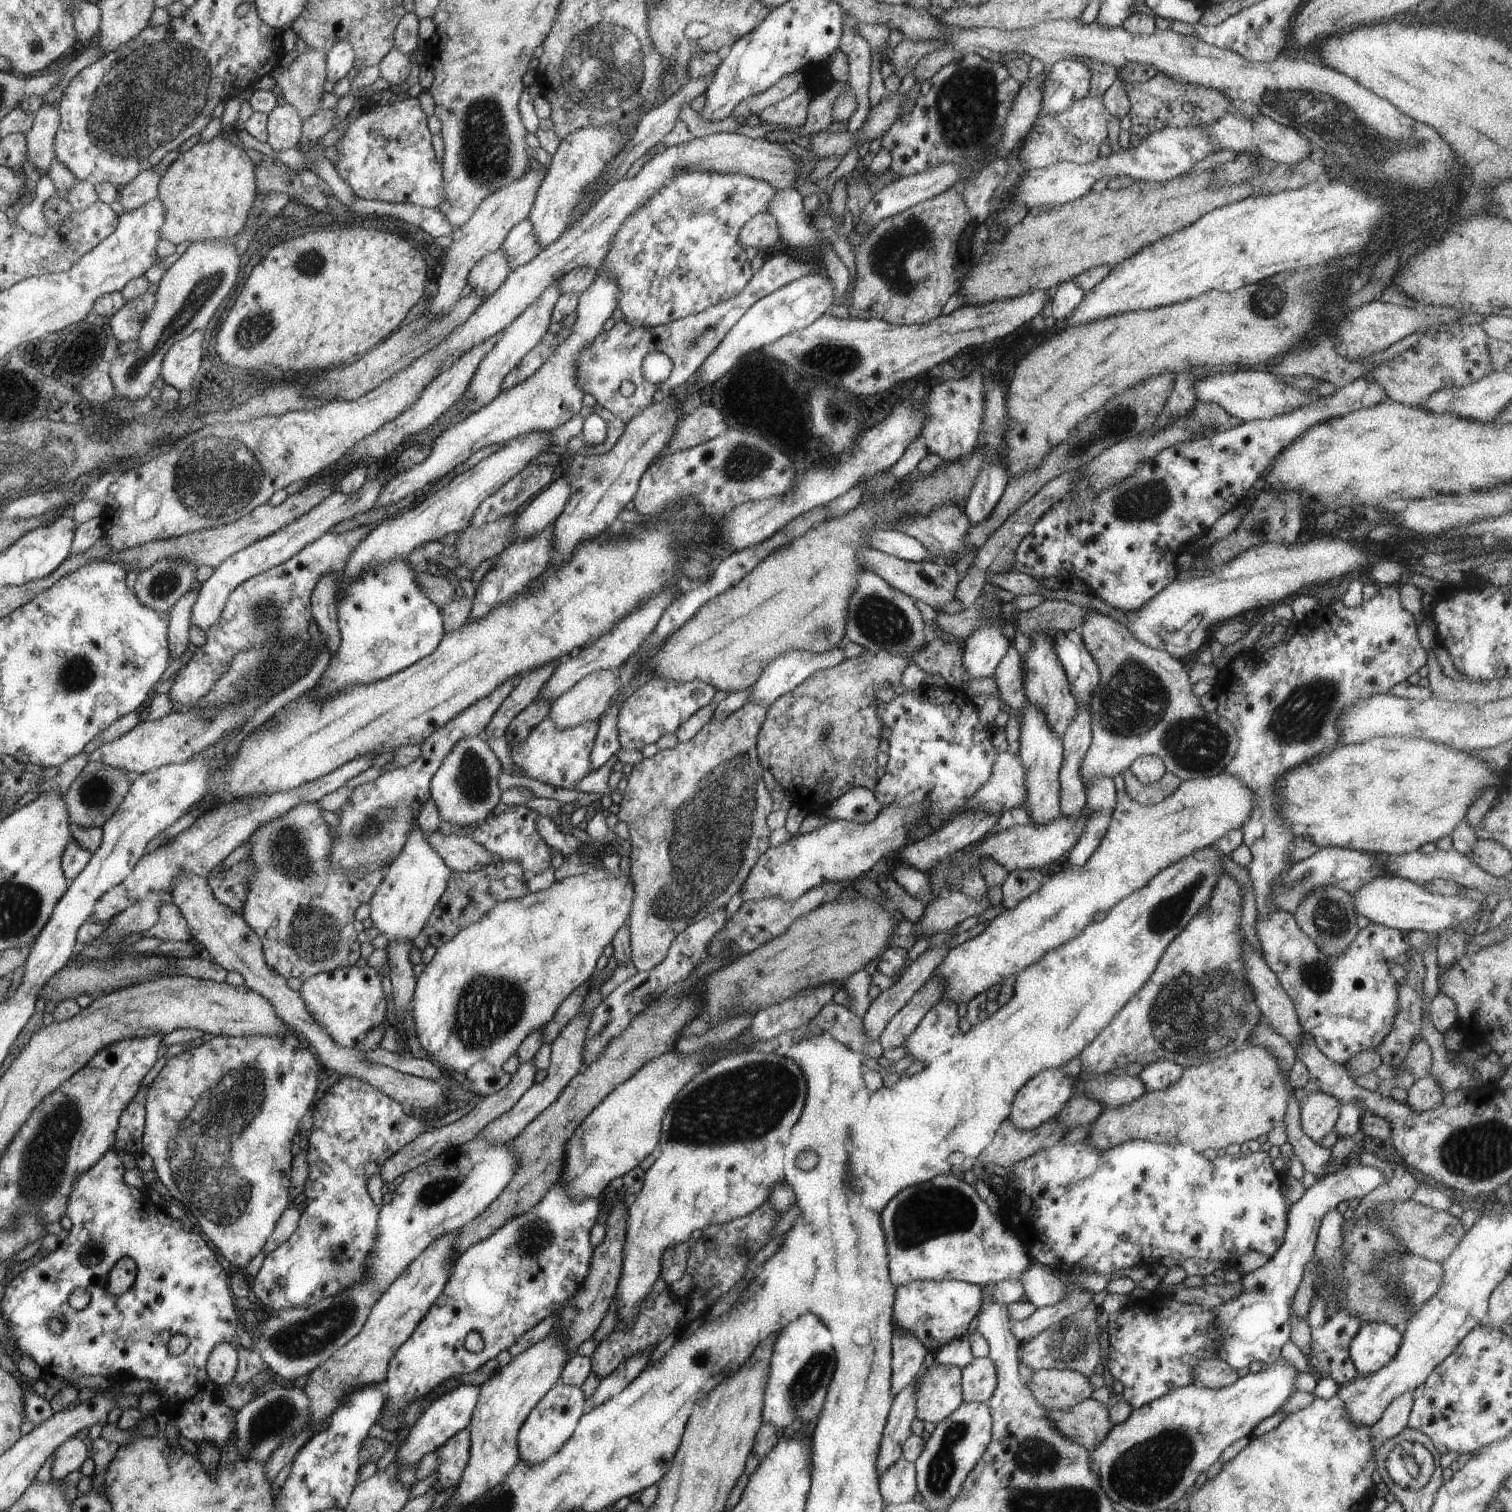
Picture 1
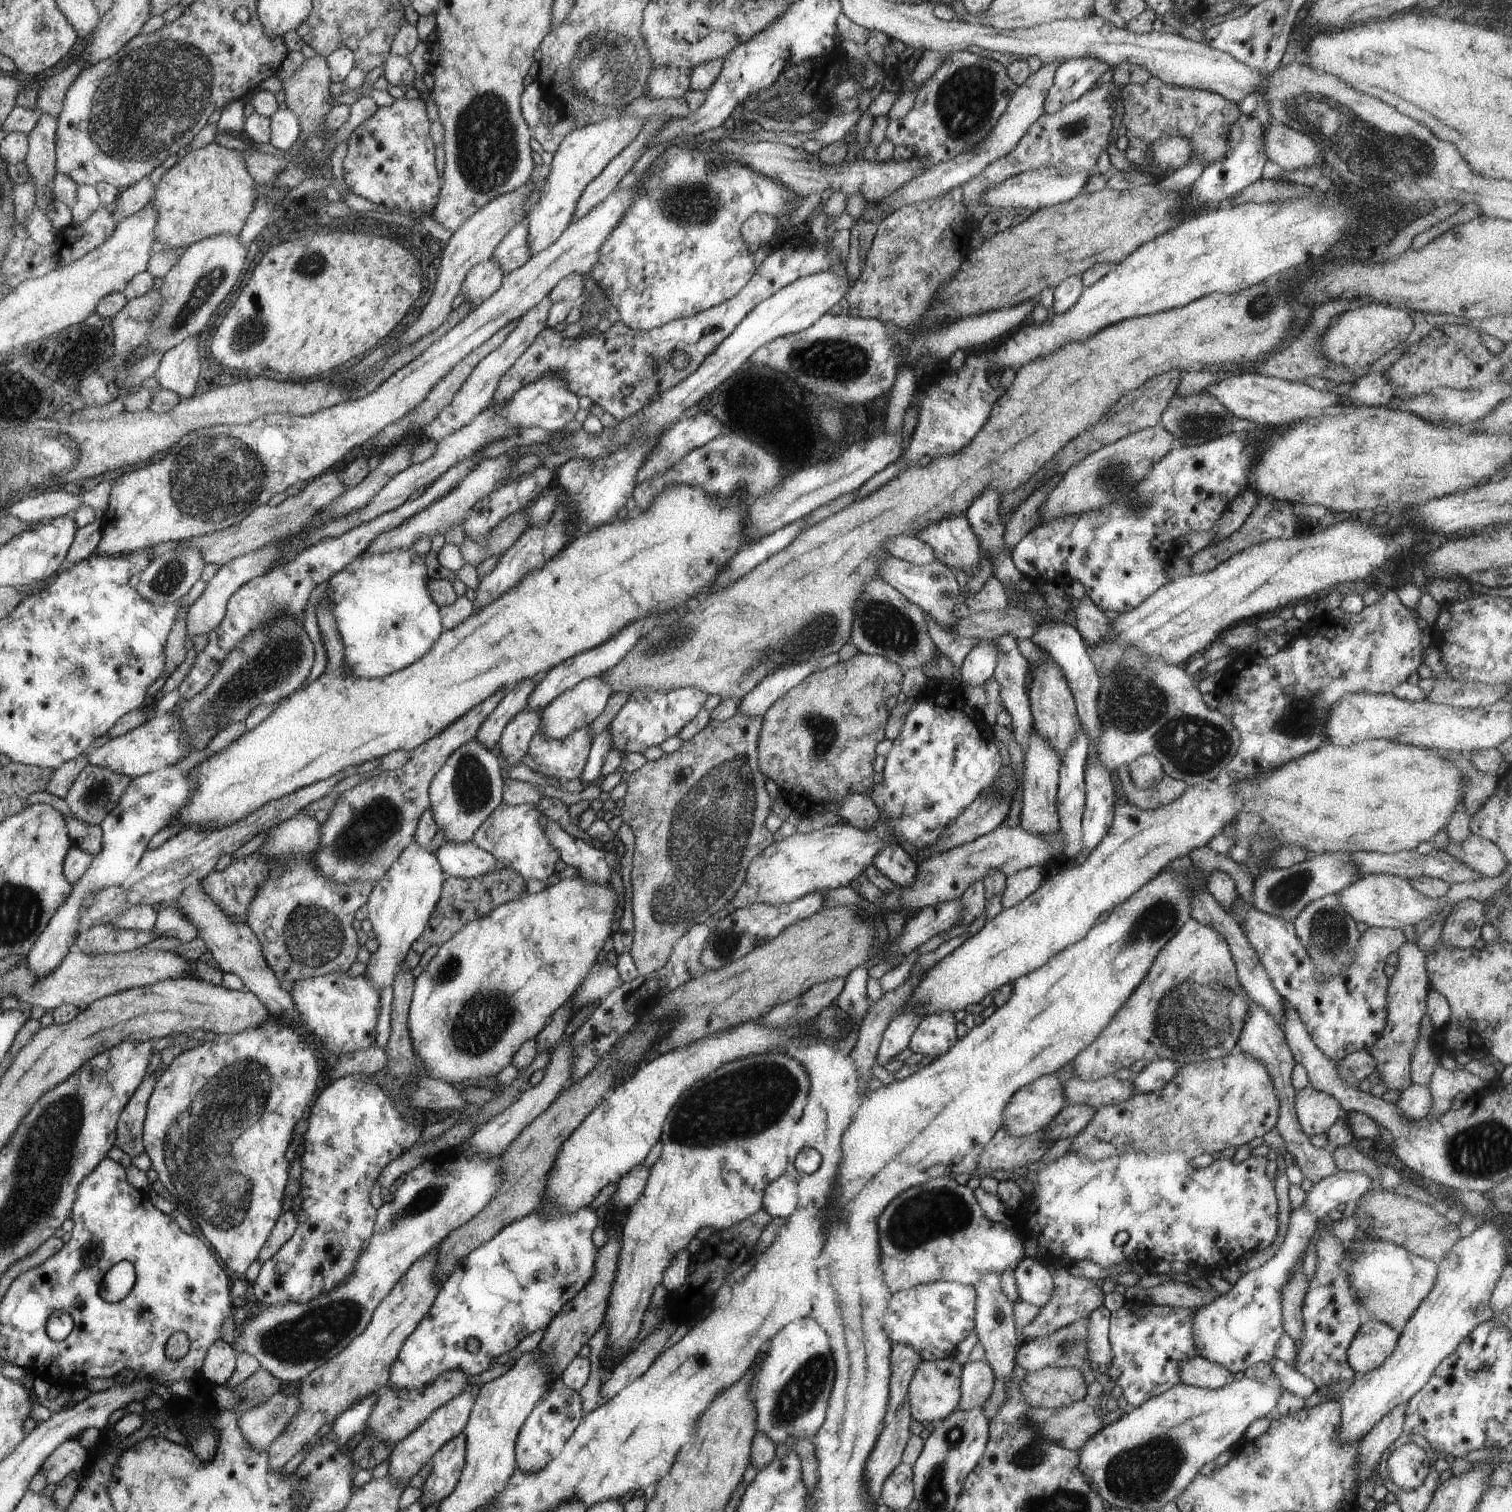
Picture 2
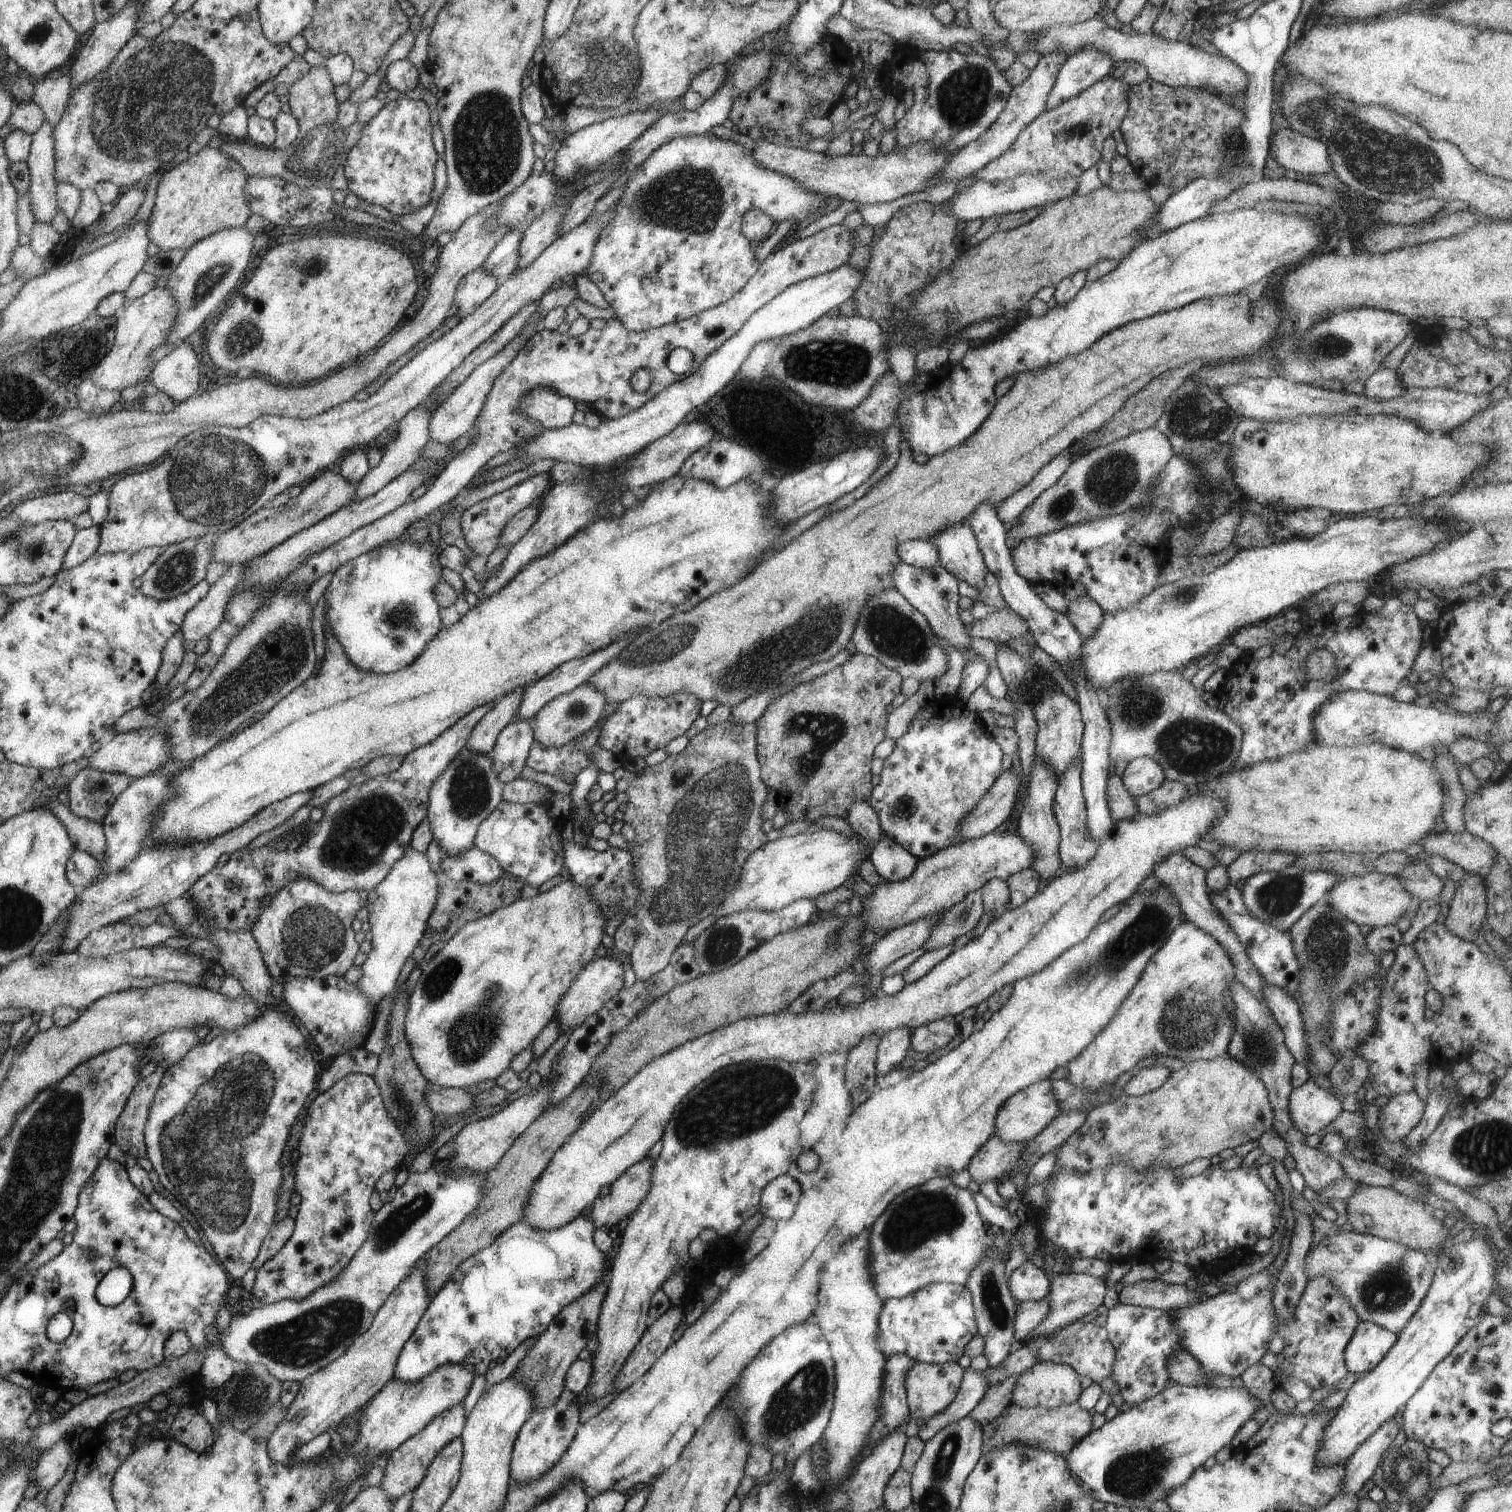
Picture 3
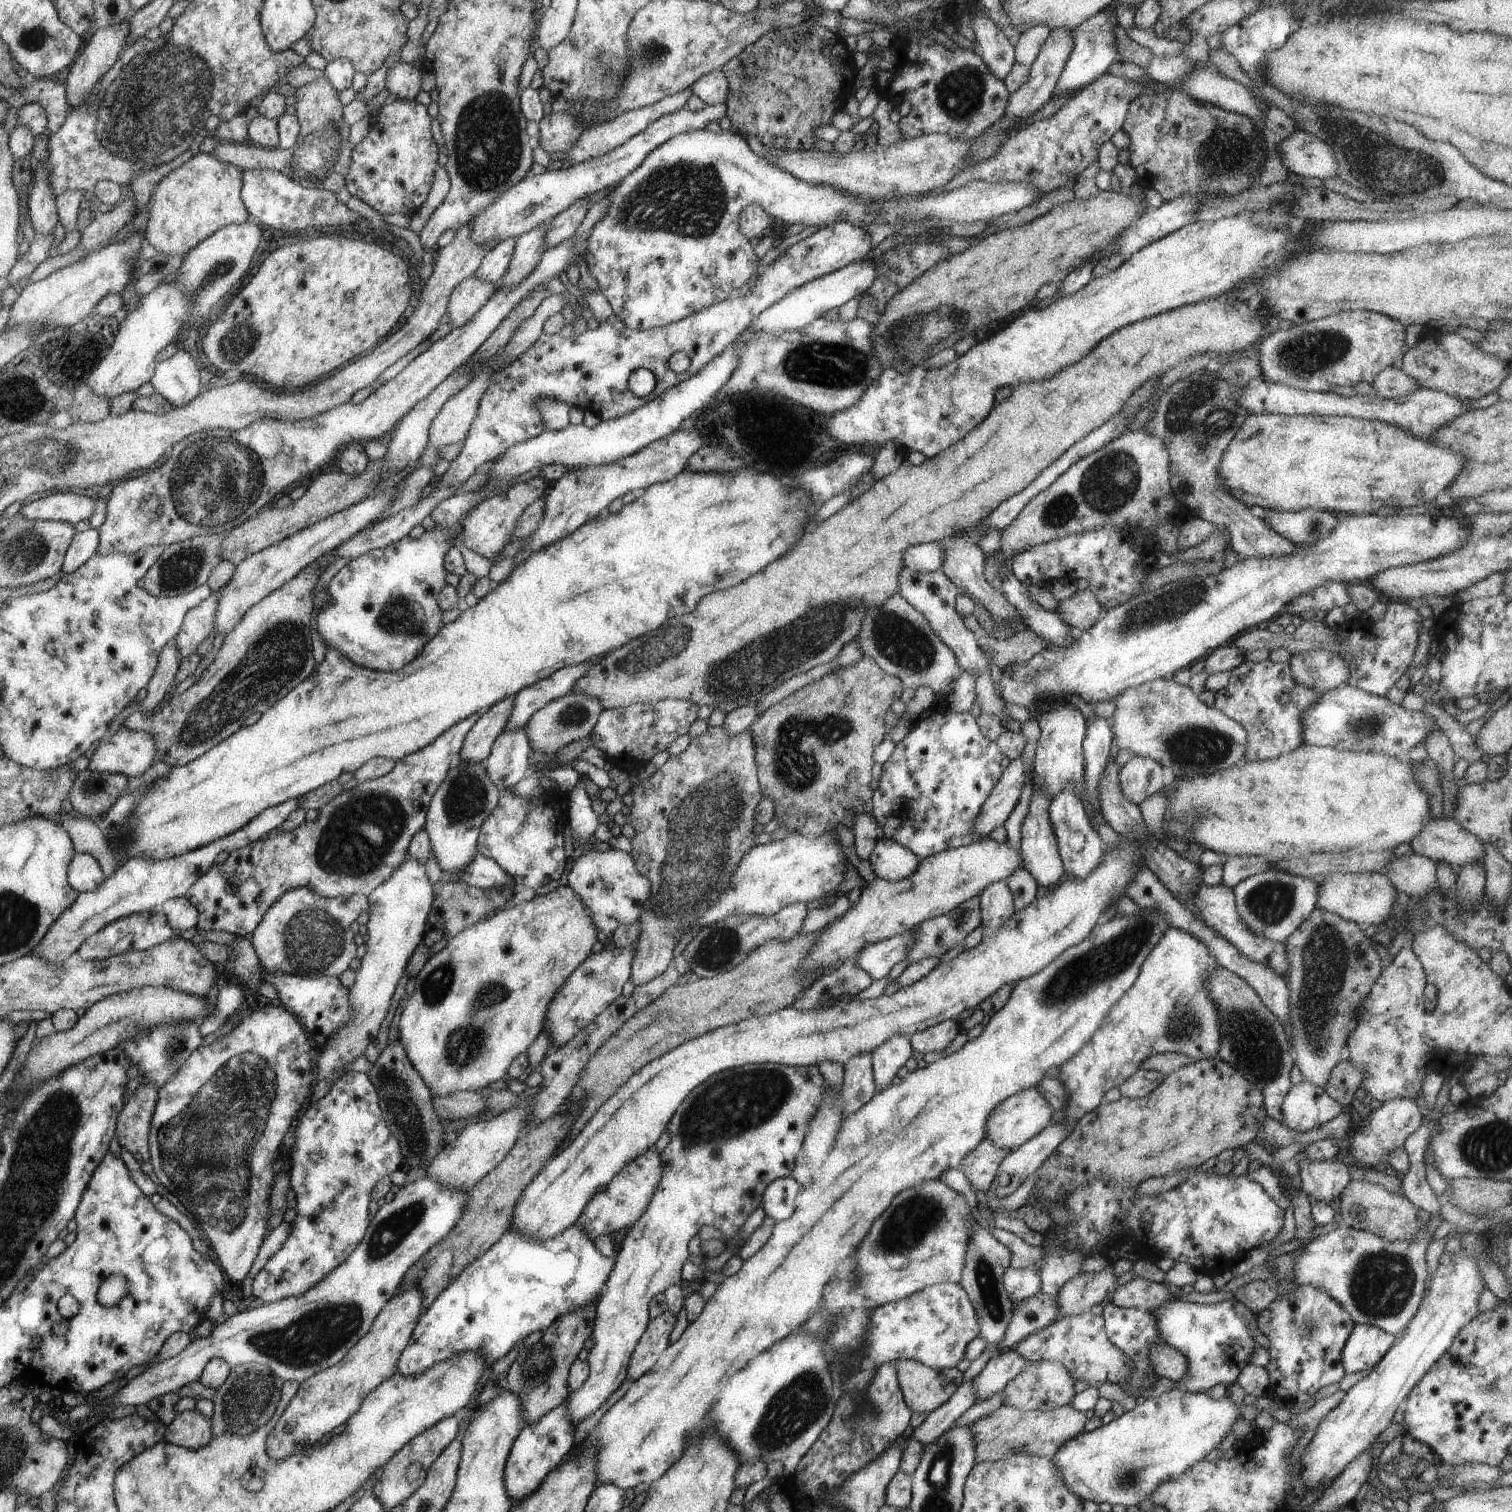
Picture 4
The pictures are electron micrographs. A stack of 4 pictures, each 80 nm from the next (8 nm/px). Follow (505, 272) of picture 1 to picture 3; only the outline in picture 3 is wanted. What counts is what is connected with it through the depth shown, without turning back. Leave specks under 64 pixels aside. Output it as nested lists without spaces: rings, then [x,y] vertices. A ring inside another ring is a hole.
[[[477,269],[470,273],[458,286],[457,301],[454,302],[460,319],[475,312],[476,308],[490,298],[498,288],[498,278],[494,278],[486,270]]]

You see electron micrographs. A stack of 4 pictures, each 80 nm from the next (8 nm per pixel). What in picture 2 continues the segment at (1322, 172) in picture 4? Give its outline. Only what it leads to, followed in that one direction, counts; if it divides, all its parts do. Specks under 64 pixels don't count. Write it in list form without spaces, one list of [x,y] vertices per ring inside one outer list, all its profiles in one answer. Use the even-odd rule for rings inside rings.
[[[1270,124],[1264,130],[1264,152],[1268,160],[1282,169],[1320,168],[1324,160],[1322,148],[1310,136],[1282,124]]]

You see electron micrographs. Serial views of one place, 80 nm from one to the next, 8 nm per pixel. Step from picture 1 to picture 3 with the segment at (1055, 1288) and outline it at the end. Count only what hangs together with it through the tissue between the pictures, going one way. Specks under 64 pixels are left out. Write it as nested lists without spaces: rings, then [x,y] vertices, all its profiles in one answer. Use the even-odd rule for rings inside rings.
[[[1031,1260],[1016,1268],[1008,1277],[1007,1284],[1017,1303],[1042,1301],[1042,1298],[1048,1298],[1051,1290],[1049,1274],[1037,1268]]]

